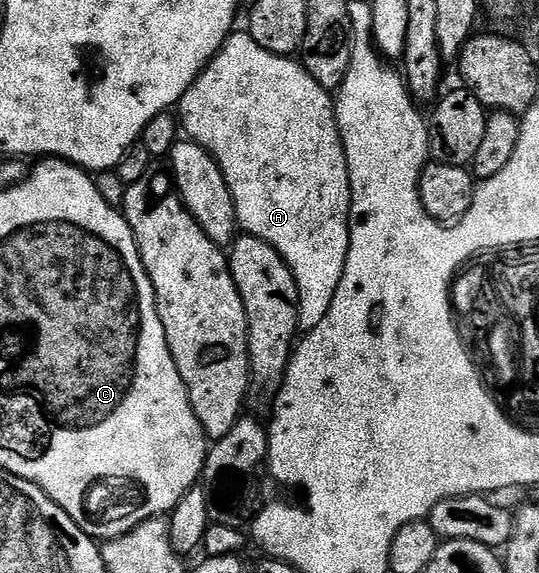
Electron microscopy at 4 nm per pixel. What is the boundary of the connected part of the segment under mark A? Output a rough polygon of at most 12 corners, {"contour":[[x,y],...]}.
{"contour":[[233,32],[178,121],[299,329],[330,312],[352,203],[333,95]]}

